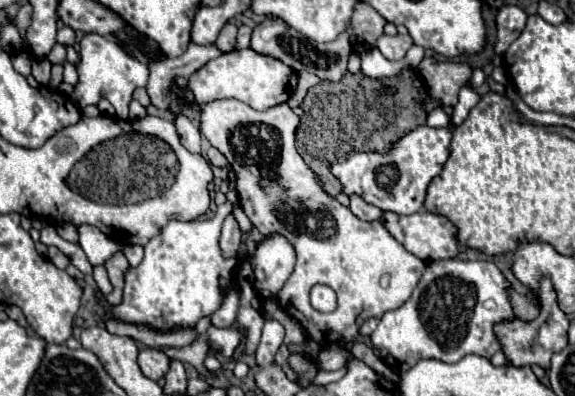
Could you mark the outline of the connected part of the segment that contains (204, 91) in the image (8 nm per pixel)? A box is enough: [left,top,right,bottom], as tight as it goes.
[188,47,298,111]

